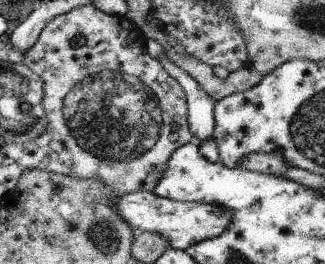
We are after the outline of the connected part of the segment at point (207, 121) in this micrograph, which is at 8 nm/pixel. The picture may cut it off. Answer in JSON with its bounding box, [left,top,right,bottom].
[159,57,215,141]

